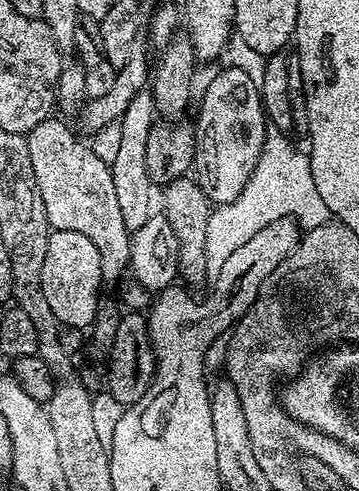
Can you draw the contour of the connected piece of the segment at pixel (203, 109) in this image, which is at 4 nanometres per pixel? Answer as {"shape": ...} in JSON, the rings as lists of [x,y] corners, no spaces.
{"shape":[[[227,66],[225,70],[207,85],[206,92],[202,95],[202,104],[198,107],[198,119],[196,118],[193,170],[198,171],[196,182],[201,185],[202,192],[214,205],[231,203],[246,188],[260,161],[268,126],[259,87],[252,83],[243,70],[232,66]]]}

